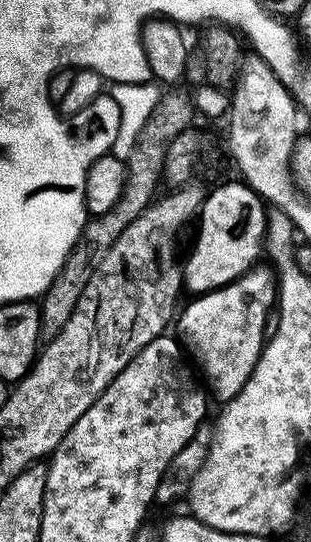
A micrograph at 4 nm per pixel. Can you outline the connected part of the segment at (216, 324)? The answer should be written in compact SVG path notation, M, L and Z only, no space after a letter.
M261 269L249 270L218 290L194 297L194 302L187 303L185 311L183 306L179 314L181 330L185 333L184 345L192 357L194 354L201 361L204 381L207 386L209 381L208 389L211 394L213 389L221 404L231 401L247 384L267 341L265 321L269 318L269 309L275 306L275 278L268 269Z

